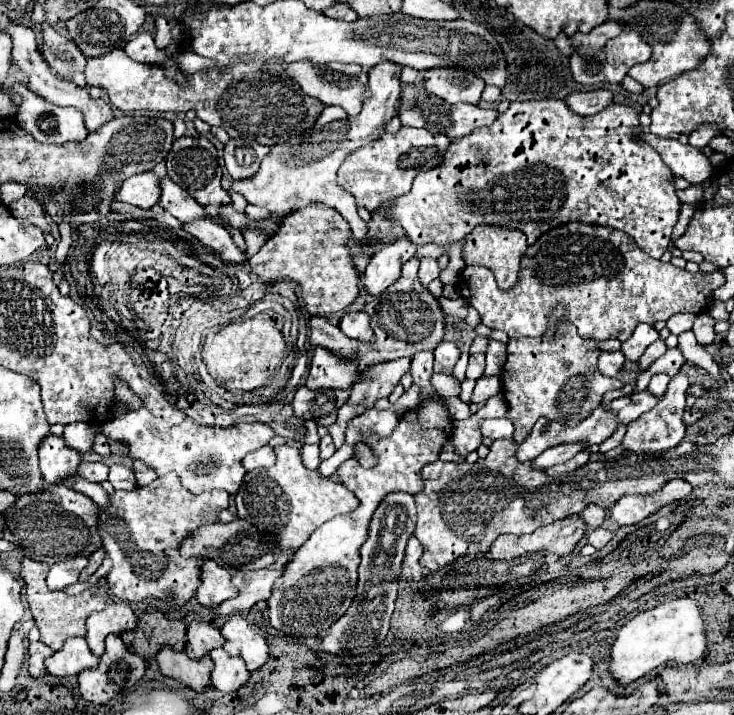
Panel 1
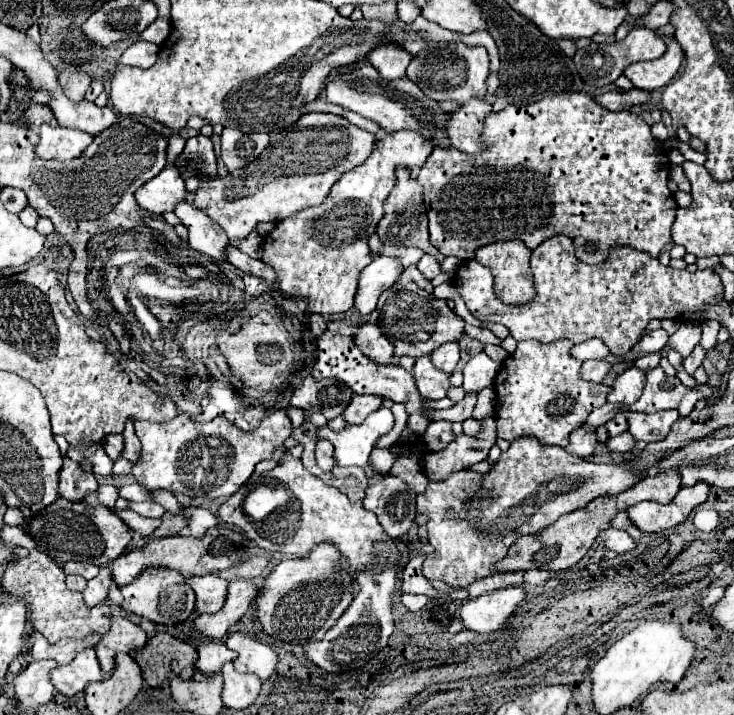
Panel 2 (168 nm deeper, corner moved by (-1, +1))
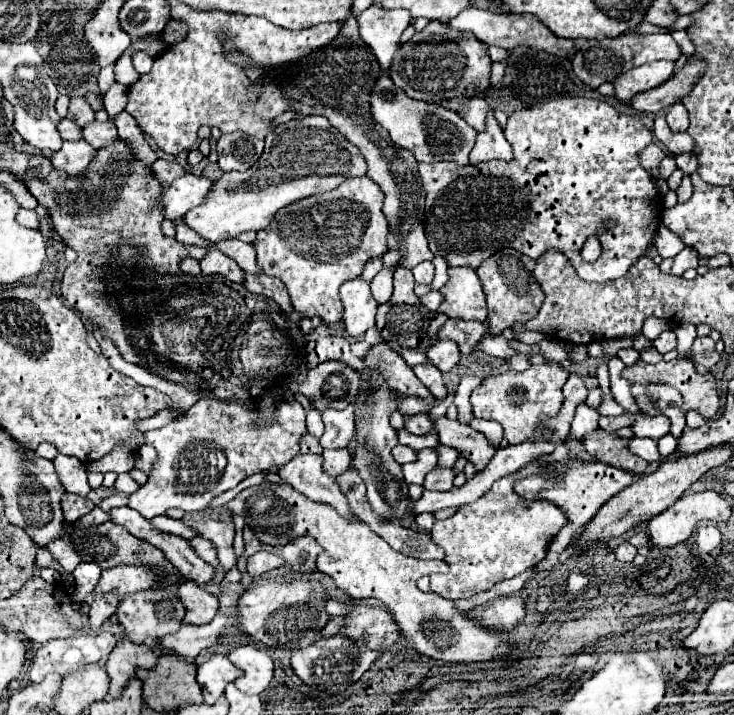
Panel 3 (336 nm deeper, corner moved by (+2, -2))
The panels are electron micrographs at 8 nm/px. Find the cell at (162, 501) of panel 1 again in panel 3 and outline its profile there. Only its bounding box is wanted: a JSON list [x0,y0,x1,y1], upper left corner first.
[117,588,185,642]

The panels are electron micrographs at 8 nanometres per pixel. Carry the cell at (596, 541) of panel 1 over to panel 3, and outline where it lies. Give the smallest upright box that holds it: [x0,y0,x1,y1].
[613,542,637,562]

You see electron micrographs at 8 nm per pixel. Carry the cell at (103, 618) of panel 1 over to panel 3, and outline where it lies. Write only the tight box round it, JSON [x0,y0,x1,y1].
[105,640,157,698]

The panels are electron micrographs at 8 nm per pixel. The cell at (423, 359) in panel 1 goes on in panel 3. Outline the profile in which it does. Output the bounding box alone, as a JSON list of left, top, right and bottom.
[413,362,447,400]

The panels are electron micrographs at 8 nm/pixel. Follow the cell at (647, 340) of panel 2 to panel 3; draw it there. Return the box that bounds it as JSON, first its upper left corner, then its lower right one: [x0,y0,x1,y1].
[653,330,677,354]

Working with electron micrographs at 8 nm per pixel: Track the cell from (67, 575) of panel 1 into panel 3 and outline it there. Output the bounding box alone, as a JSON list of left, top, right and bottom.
[75,562,101,602]

